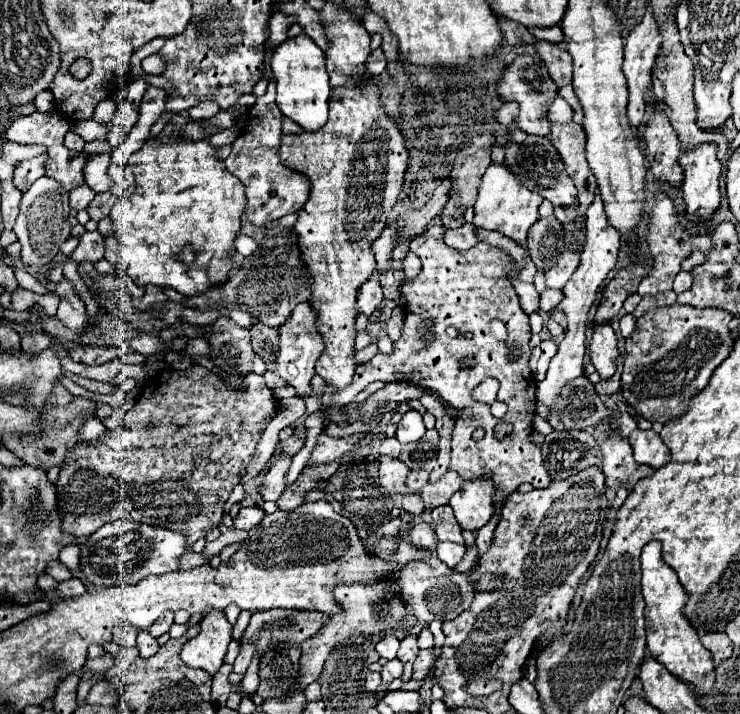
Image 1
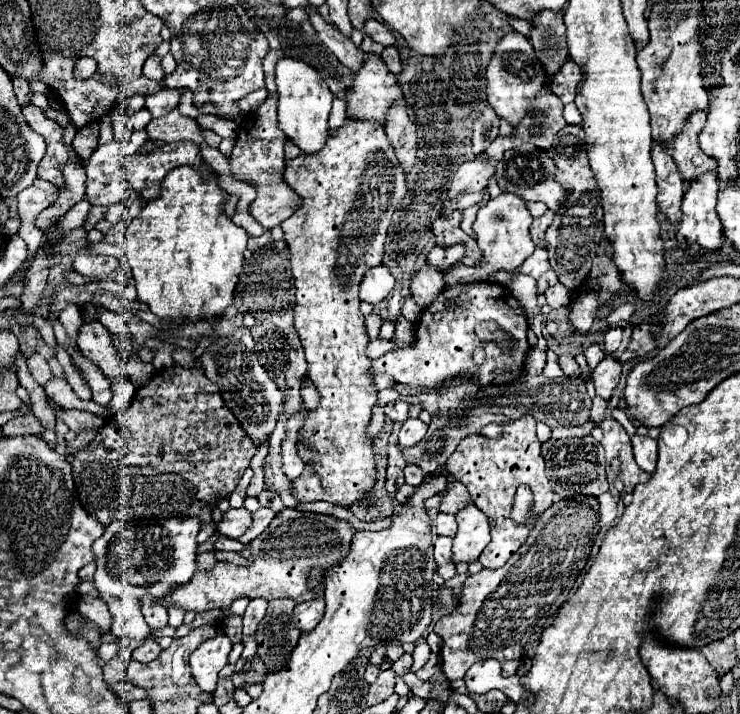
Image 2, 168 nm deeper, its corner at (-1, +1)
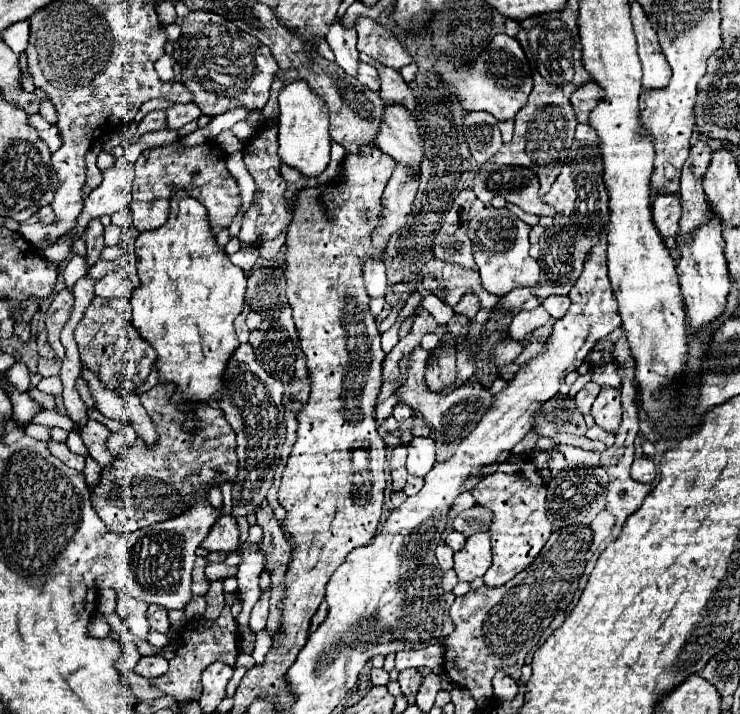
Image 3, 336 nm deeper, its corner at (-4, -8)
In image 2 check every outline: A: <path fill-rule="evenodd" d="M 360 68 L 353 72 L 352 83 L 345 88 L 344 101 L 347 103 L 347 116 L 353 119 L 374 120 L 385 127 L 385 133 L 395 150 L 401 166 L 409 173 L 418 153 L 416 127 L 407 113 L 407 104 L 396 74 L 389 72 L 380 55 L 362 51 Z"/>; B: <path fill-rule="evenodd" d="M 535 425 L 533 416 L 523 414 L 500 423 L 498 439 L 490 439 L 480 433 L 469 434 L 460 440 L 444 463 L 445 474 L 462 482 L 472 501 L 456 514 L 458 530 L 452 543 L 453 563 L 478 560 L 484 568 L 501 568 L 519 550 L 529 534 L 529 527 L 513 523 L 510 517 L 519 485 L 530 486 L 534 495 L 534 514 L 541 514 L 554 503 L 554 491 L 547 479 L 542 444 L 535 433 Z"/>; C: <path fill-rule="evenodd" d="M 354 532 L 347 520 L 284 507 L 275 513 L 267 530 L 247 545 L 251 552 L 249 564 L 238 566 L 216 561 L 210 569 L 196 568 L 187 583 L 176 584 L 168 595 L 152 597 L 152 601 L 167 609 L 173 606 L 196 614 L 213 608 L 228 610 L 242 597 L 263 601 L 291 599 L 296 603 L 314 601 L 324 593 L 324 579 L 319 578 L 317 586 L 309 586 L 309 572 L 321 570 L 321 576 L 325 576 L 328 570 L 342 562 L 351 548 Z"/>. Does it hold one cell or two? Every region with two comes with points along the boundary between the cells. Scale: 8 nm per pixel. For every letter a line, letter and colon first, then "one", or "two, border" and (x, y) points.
A: two, border (402, 97), (398, 98), (387, 109), (384, 124)
B: two, border (471, 503), (486, 516), (489, 525), (489, 541), (480, 552), (478, 559)
C: one

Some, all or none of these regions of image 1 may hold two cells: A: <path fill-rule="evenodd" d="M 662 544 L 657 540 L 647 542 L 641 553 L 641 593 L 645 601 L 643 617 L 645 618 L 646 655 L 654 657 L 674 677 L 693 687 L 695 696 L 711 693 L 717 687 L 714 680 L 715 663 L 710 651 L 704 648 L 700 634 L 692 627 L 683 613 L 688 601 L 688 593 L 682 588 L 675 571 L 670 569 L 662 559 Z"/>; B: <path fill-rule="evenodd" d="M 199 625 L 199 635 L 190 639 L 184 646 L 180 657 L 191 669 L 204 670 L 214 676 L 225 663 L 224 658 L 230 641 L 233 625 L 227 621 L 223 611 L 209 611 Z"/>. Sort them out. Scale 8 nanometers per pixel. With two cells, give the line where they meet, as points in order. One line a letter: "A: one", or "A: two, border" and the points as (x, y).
A: one
B: one

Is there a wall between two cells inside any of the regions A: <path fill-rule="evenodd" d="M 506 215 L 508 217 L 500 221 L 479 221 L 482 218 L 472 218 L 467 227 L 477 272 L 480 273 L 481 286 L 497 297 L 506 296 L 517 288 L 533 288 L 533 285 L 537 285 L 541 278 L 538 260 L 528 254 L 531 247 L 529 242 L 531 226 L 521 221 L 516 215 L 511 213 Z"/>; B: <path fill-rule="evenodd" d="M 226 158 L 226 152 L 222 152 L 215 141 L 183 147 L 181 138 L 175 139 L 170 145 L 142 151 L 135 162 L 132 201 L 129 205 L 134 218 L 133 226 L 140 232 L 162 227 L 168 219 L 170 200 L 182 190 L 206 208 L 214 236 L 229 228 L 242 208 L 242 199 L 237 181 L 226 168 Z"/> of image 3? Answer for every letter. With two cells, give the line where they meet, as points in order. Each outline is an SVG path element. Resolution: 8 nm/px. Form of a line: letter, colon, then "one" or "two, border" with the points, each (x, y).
A: one
B: one

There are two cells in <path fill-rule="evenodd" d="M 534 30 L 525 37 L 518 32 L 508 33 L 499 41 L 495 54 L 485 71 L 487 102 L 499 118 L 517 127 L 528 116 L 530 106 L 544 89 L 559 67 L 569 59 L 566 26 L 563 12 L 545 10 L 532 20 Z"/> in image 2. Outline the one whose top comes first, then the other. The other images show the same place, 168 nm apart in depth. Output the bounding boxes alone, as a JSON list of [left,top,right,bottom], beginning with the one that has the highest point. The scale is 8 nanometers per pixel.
[[528,10,569,78],[485,32,551,127]]

